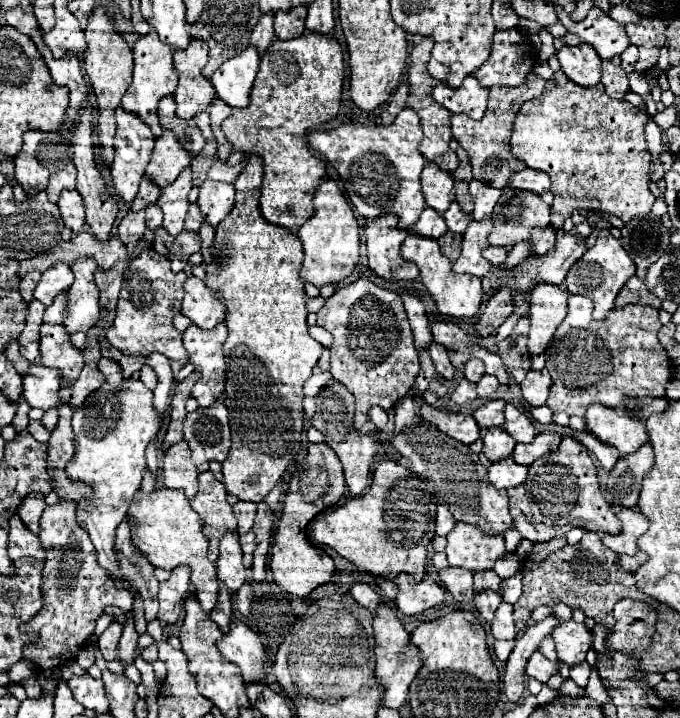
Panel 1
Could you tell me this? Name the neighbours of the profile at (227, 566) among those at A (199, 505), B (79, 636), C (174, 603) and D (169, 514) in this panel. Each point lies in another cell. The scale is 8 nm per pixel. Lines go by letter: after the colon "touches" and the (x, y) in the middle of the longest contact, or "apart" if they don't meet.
A: touches (219, 543)
B: apart
C: apart
D: touches (216, 573)

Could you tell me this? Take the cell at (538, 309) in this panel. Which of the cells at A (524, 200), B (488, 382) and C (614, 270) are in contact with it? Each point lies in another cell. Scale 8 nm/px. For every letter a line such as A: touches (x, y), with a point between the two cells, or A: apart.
A: apart
B: apart
C: touches (567, 289)

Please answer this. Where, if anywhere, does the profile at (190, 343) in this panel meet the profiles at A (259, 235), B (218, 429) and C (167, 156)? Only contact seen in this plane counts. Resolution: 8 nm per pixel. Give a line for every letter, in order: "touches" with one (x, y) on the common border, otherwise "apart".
A: touches (224, 358)
B: touches (211, 404)
C: apart

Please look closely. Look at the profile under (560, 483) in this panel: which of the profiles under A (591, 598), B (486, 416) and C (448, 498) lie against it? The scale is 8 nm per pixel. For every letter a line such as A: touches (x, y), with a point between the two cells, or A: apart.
A: touches (594, 531)
B: apart
C: touches (509, 509)

